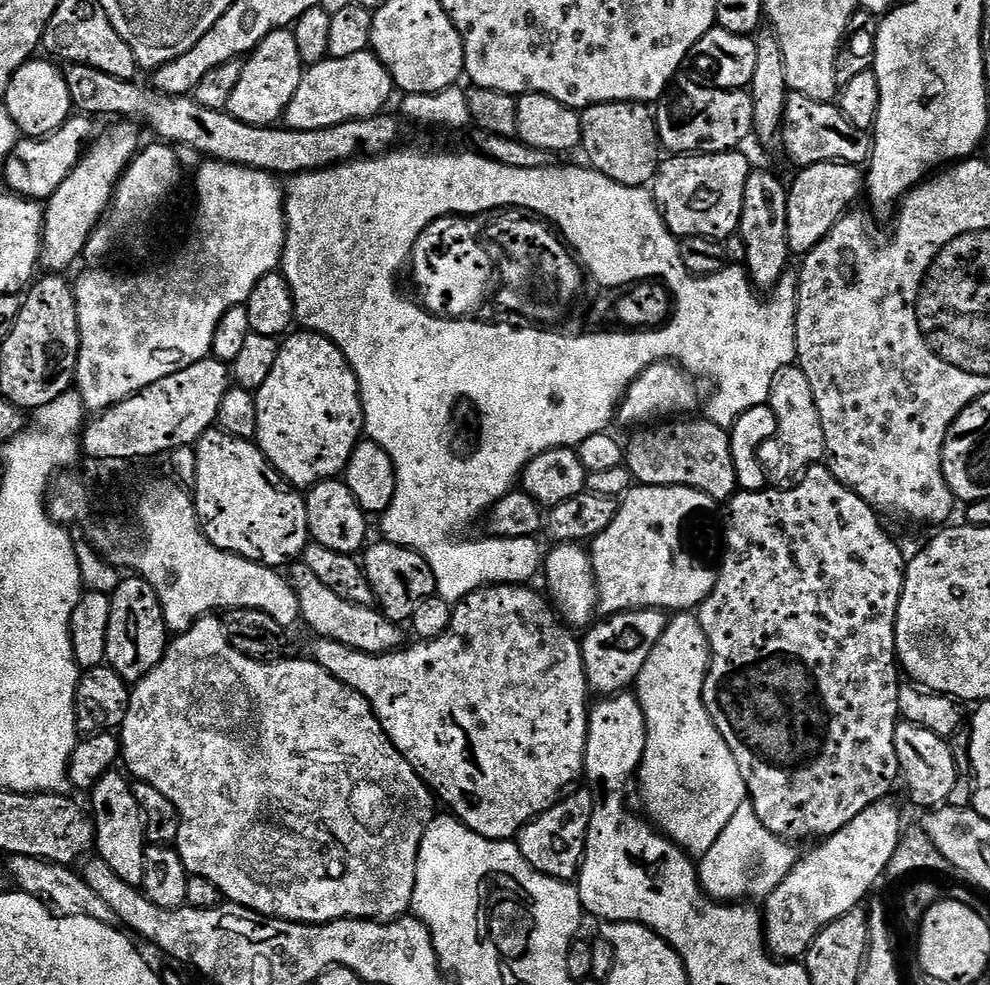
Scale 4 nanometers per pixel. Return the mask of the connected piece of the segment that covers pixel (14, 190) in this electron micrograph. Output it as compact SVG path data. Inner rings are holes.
M83 114L69 116L58 130L54 130L48 136L35 138L21 138L14 146L14 150L3 161L4 184L9 193L23 196L25 200L46 202L66 182L68 175L74 170L74 166L80 161L89 144L97 135L93 117Z

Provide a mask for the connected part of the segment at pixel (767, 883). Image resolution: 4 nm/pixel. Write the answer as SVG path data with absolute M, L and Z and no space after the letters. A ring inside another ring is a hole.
M745 802L738 806L734 818L726 822L726 830L718 834L718 842L714 842L714 846L710 846L710 850L699 857L700 887L717 902L763 902L796 864L798 852L792 848L795 847L789 841L766 830L758 814L754 814L754 806Z

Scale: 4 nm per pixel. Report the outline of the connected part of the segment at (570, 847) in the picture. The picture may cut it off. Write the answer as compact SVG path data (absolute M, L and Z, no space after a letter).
M580 787L569 791L554 806L550 806L550 810L533 818L514 840L522 858L526 858L534 870L553 876L555 880L575 881L580 874L580 863L584 860L584 843L592 817L592 794L587 787Z

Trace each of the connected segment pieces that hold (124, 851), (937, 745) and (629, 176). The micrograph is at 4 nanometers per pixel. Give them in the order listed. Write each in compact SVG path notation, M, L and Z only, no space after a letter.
M119 770L107 772L90 789L90 795L92 795L90 815L96 829L94 848L99 859L105 860L110 870L114 870L118 878L122 878L122 882L140 888L146 874L144 818L140 814L140 807L132 793L132 784L124 781L125 773L121 772Z
M901 722L896 725L894 750L898 750L898 766L902 784L908 787L908 796L920 810L938 809L948 804L950 794L958 787L958 773L951 743L945 737L926 730L926 726Z
M602 103L581 111L581 151L596 171L631 188L649 185L660 165L660 143L653 111L645 104Z

